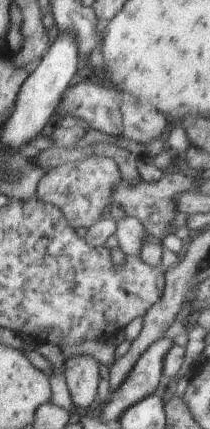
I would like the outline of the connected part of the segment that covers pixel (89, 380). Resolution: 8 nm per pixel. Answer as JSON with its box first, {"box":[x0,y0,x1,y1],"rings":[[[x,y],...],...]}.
{"box":[64,355,100,410],"rings":[[[72,355],[65,358],[64,374],[73,405],[90,410],[95,405],[99,385],[100,363],[91,356]]]}

